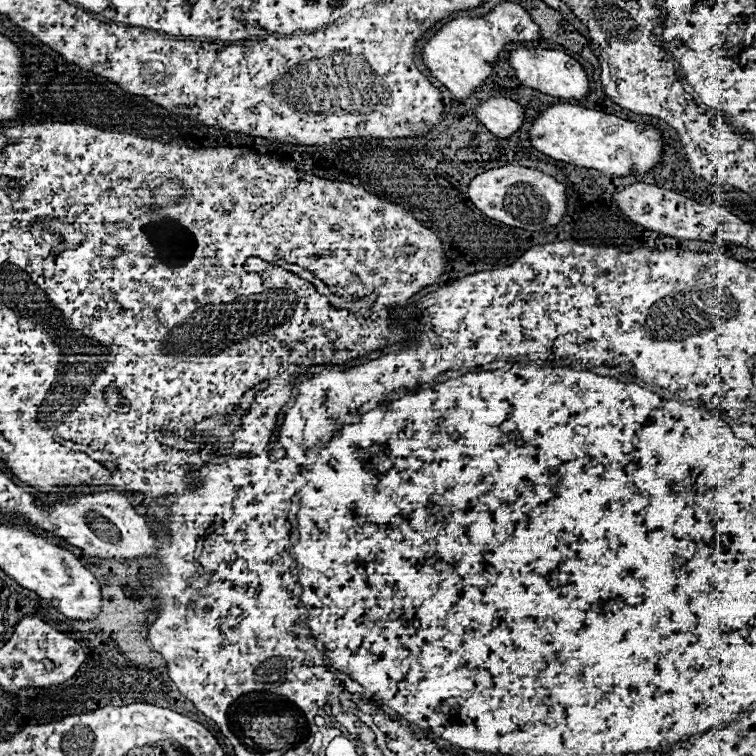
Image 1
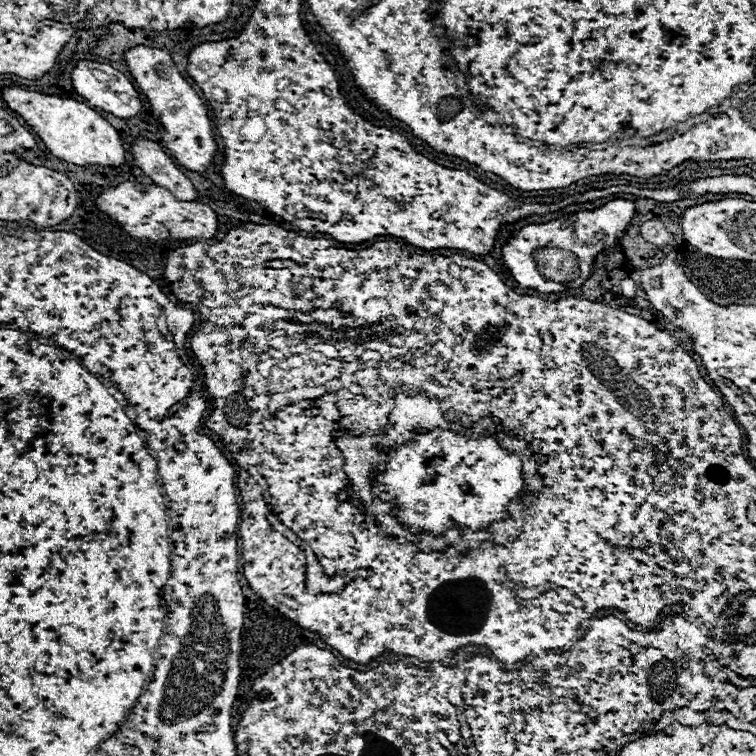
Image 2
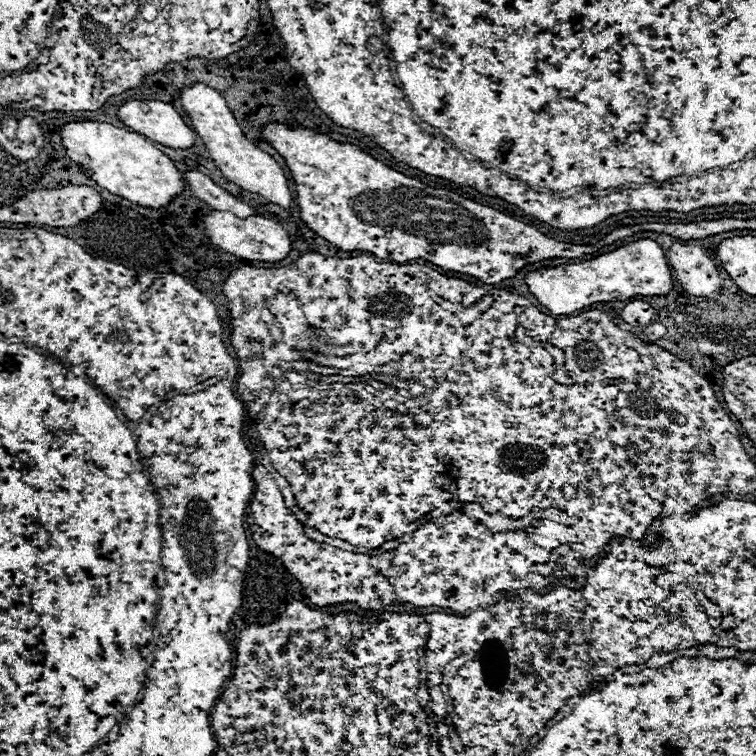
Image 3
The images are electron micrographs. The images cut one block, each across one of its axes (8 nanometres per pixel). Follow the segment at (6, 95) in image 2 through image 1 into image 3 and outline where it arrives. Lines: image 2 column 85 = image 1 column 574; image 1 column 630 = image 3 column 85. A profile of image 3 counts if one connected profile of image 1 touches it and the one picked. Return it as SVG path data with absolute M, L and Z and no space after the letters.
M70 122L62 126L62 142L68 156L82 166L84 174L108 192L146 208L162 208L184 192L186 180L174 162L154 148L142 134L116 128L106 122Z

